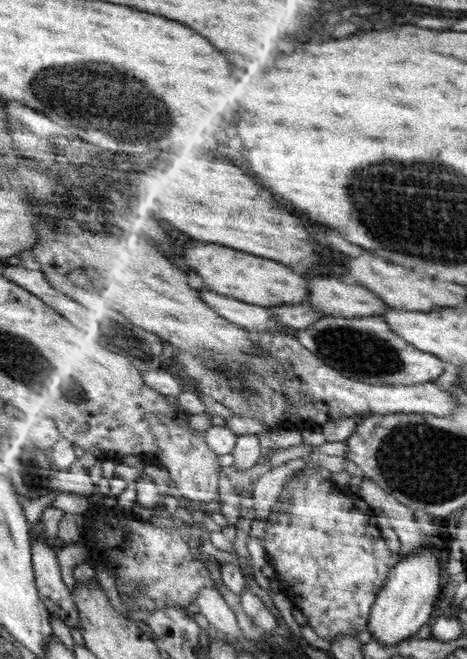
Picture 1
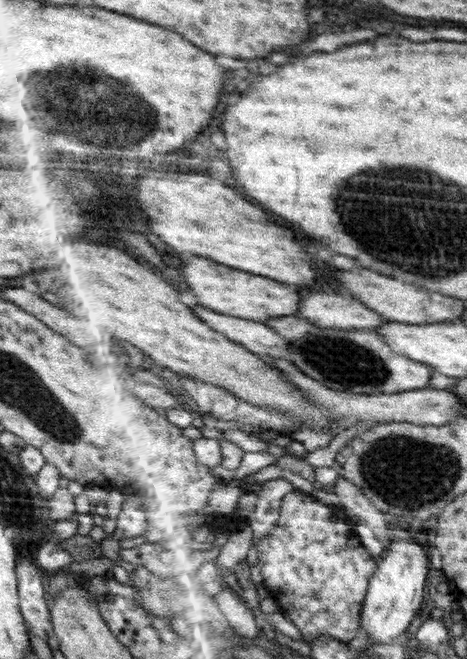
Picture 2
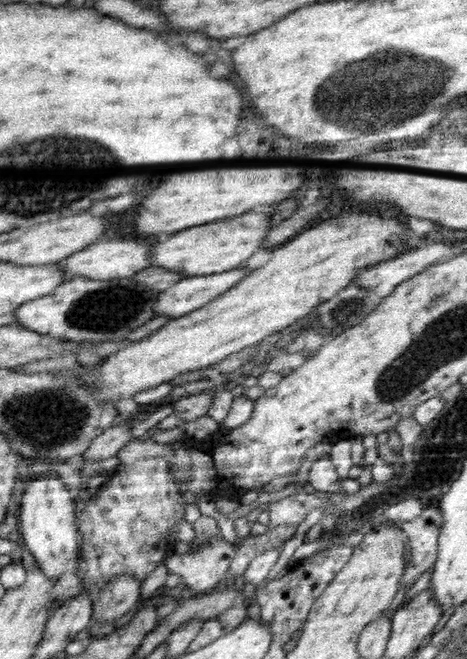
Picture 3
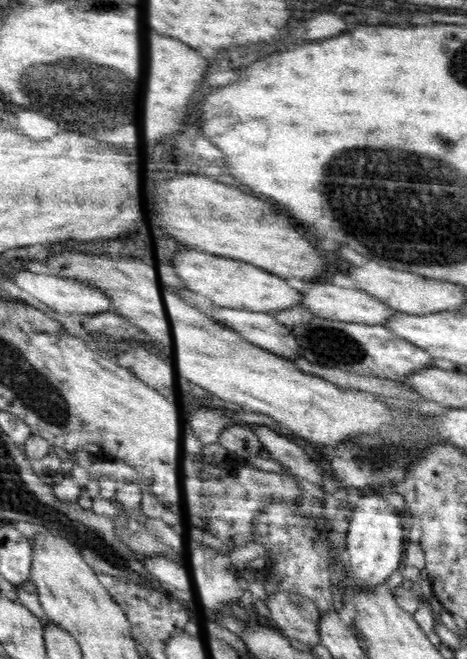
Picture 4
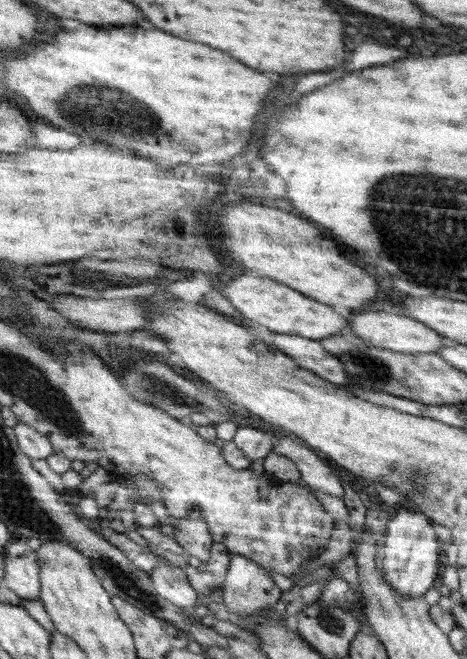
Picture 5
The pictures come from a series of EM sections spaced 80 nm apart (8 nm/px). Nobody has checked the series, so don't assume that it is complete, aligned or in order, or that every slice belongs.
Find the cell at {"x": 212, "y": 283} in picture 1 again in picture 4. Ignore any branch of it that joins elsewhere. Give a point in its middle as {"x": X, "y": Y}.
{"x": 236, "y": 285}

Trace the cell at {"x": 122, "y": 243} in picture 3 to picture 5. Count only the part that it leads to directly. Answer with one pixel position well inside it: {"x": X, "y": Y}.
{"x": 399, "y": 334}

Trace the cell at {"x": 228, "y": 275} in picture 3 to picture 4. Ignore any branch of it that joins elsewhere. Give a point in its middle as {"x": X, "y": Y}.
{"x": 259, "y": 327}

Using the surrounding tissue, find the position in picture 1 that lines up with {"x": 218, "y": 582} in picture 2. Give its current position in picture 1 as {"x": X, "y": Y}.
{"x": 238, "y": 570}

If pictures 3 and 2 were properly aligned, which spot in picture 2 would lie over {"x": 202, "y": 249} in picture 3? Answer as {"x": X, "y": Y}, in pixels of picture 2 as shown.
{"x": 264, "y": 299}

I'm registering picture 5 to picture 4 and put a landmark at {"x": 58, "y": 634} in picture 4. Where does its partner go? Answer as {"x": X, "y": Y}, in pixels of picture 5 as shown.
{"x": 67, "y": 653}

